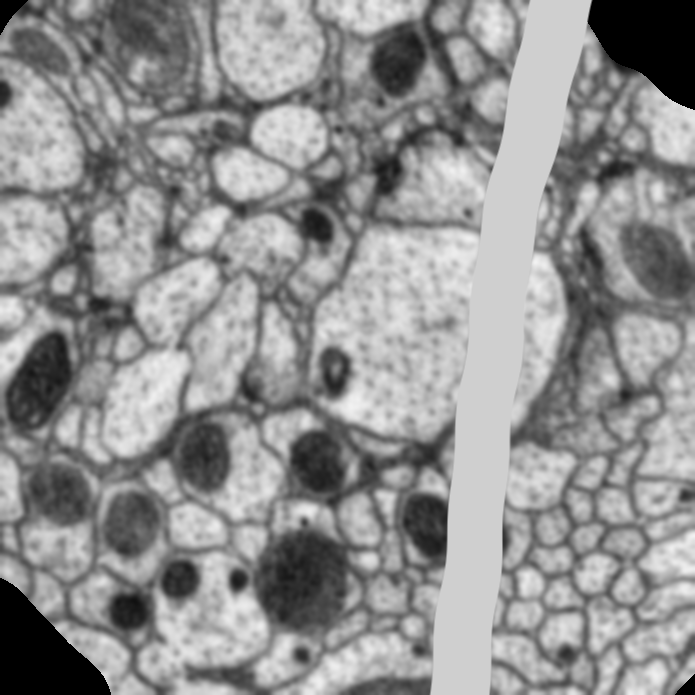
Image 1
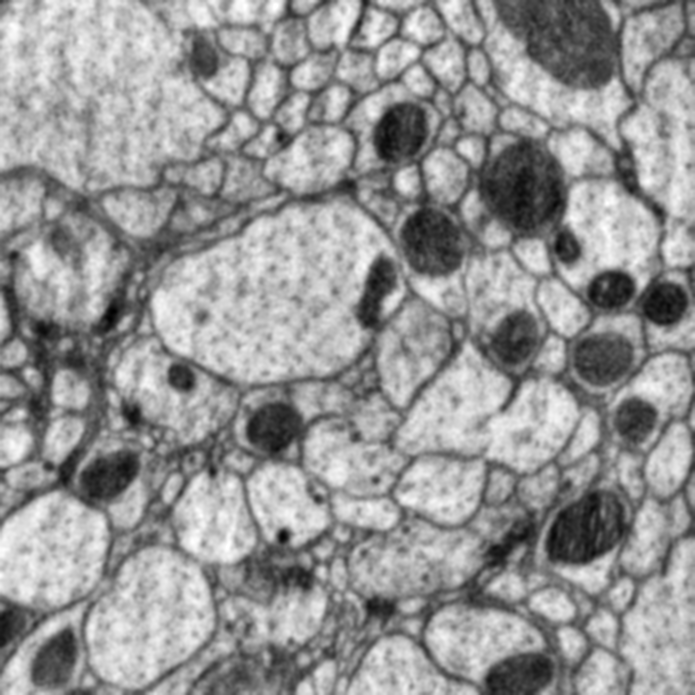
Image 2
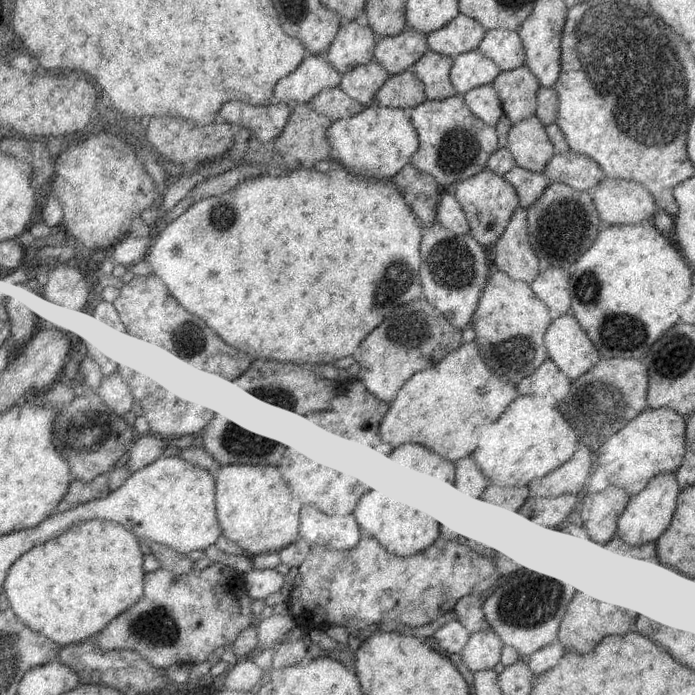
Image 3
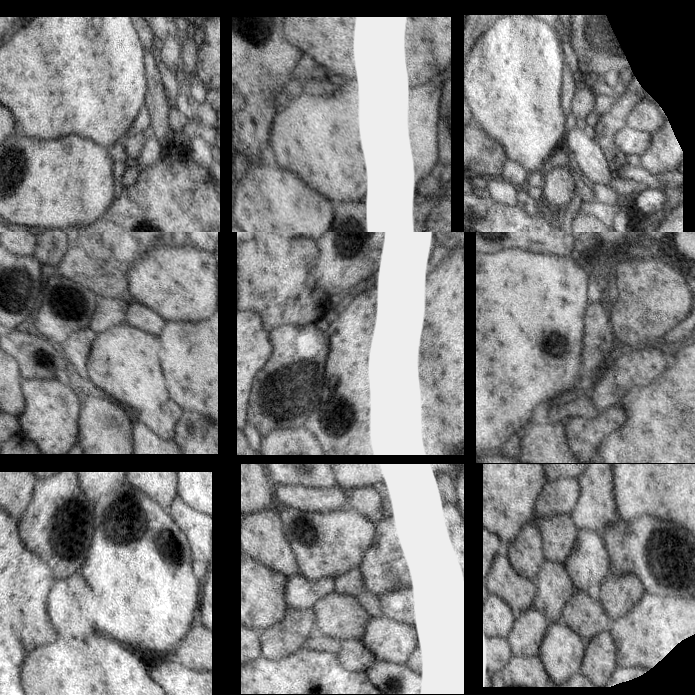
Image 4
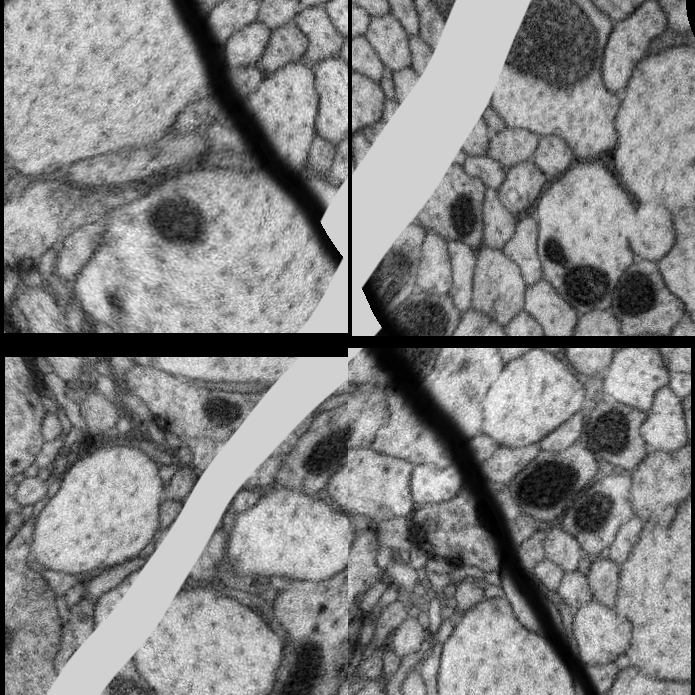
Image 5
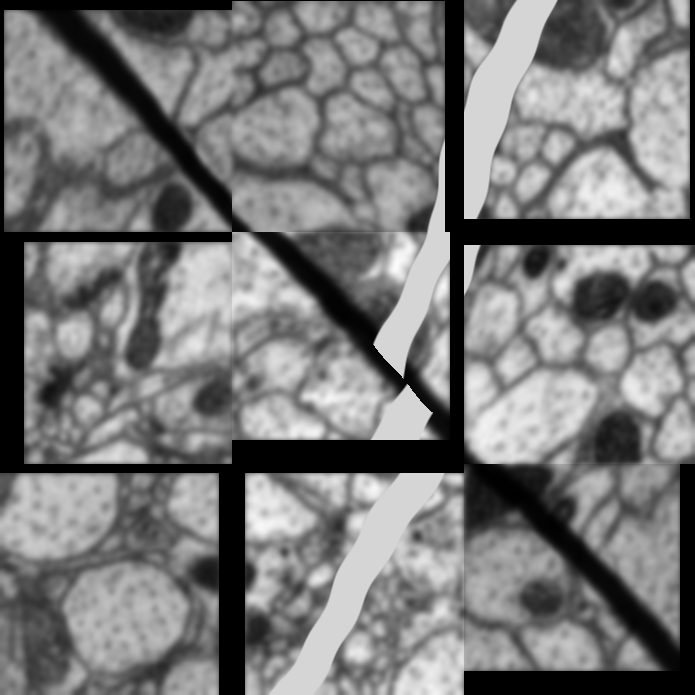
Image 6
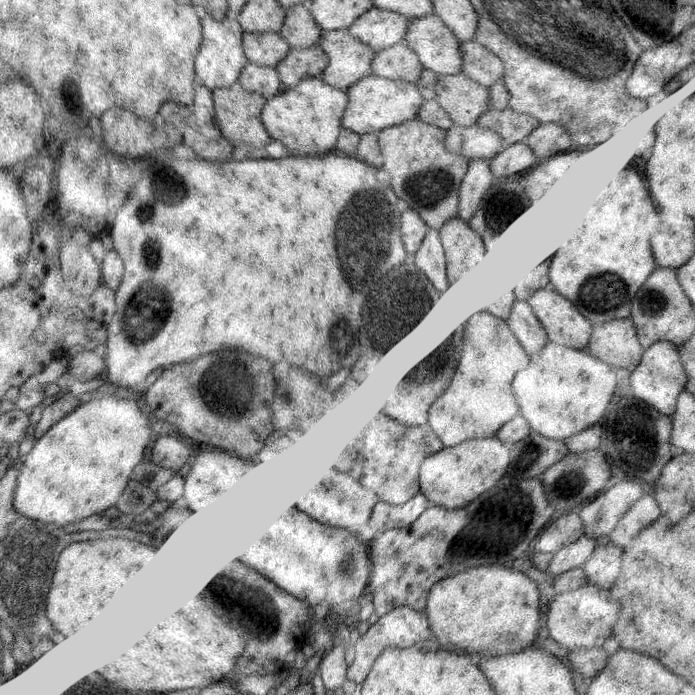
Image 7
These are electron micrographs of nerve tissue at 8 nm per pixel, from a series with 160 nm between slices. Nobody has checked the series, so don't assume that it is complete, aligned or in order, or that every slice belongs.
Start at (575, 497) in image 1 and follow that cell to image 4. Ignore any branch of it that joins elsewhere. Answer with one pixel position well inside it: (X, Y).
(557, 534)

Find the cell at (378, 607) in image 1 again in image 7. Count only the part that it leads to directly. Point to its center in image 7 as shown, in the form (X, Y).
(462, 97)

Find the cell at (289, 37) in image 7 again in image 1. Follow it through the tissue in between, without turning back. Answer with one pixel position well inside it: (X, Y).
(584, 539)

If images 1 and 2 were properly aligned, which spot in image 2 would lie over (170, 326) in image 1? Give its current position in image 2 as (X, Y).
(470, 478)

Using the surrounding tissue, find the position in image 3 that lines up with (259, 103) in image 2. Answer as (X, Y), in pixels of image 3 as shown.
(337, 68)

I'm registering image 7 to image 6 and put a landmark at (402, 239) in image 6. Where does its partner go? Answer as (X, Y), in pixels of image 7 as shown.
(404, 221)

